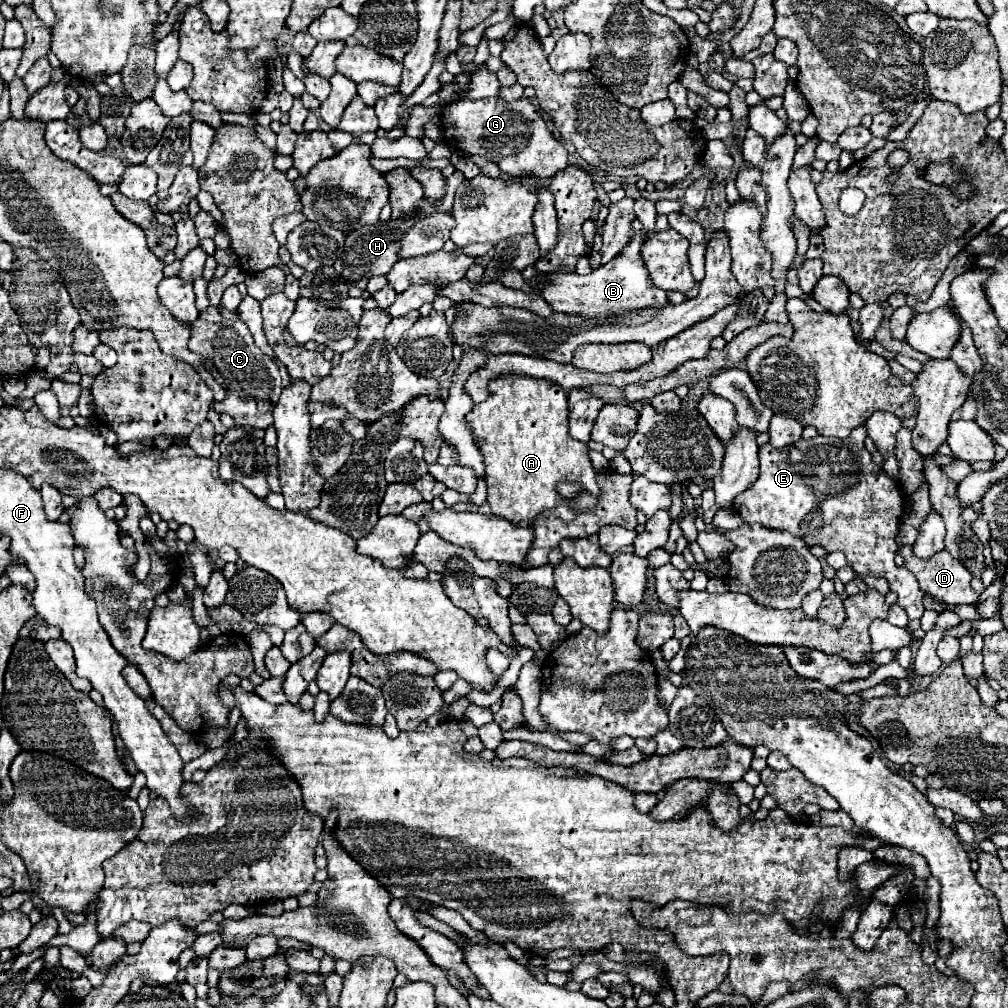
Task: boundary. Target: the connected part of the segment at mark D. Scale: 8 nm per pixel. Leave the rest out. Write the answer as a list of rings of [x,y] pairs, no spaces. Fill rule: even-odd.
[[[902,544],[898,548],[898,554],[904,558],[904,566],[916,576],[920,590],[924,594],[928,594],[930,598],[934,598],[936,602],[944,602],[944,604],[952,604],[952,606],[960,606],[960,604],[974,604],[978,600],[978,594],[970,588],[970,580],[972,574],[956,560],[950,556],[948,550],[940,550],[936,552],[936,556],[932,556],[932,560],[920,560],[914,556],[912,552],[914,546],[910,544]]]

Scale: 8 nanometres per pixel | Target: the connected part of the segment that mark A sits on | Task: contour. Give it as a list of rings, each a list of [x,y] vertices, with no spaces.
[[[504,376],[490,382],[490,396],[486,402],[476,404],[468,416],[468,424],[472,426],[472,436],[476,438],[478,450],[484,456],[486,464],[486,484],[488,484],[488,504],[494,516],[506,518],[512,524],[532,526],[536,516],[544,510],[556,508],[560,500],[556,486],[558,482],[572,482],[582,486],[582,492],[576,494],[568,504],[576,512],[590,512],[600,496],[600,488],[596,484],[596,472],[588,458],[588,446],[574,440],[568,432],[568,398],[566,392],[552,384],[550,380],[536,380],[530,376]]]

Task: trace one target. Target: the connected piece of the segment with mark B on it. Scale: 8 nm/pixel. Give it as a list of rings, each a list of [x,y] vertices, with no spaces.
[[[640,230],[632,236],[630,244],[616,256],[616,260],[592,270],[588,276],[580,276],[576,272],[556,272],[550,278],[550,284],[544,288],[544,300],[556,310],[572,316],[586,318],[612,318],[626,316],[628,312],[640,312],[648,308],[662,310],[668,306],[668,296],[664,290],[652,286],[648,278],[648,270],[640,258],[640,246],[644,242],[646,230]]]

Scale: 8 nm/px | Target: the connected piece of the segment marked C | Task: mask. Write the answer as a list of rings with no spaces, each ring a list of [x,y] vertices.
[[[238,312],[236,320],[224,318],[222,322],[204,322],[196,320],[192,322],[192,338],[188,348],[196,354],[210,356],[216,370],[222,378],[216,378],[226,388],[226,400],[220,402],[218,412],[232,414],[238,426],[252,426],[252,428],[268,428],[272,426],[272,408],[276,406],[276,400],[282,392],[280,374],[276,362],[266,356],[252,340],[252,334],[248,326],[240,320]]]

